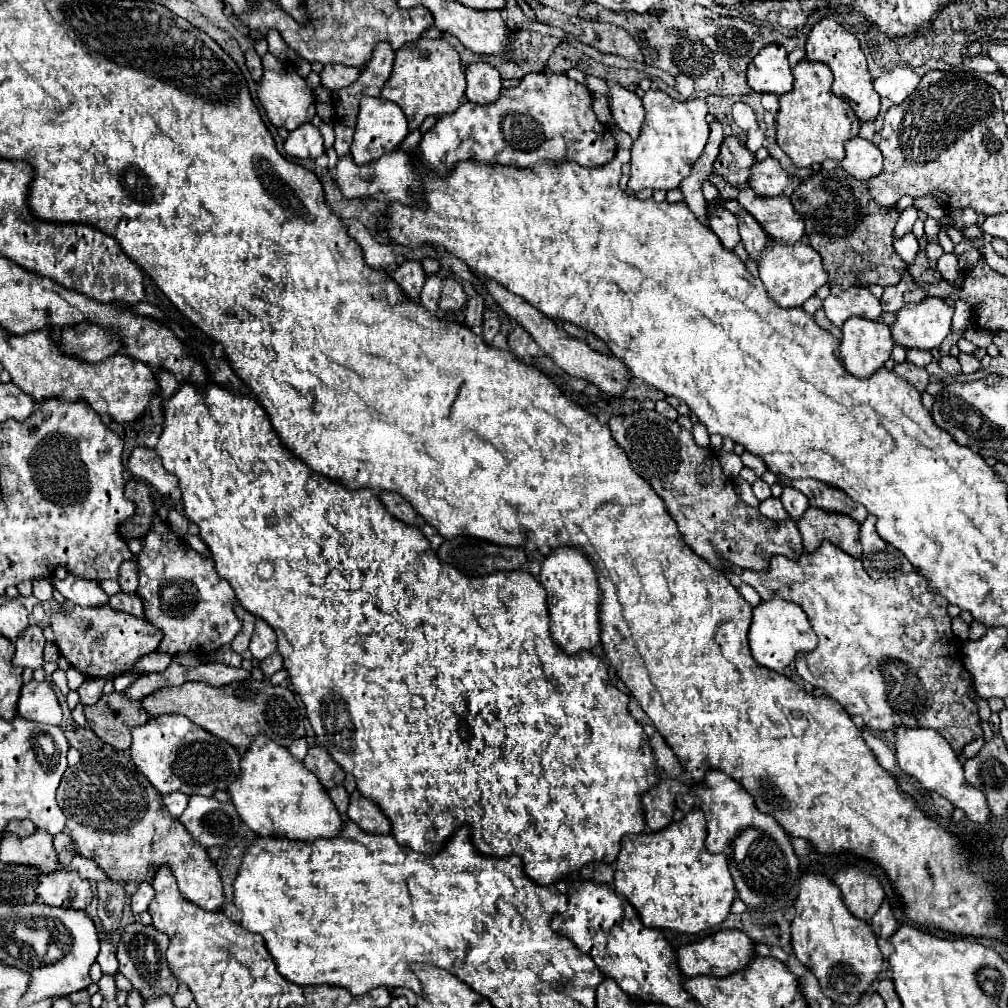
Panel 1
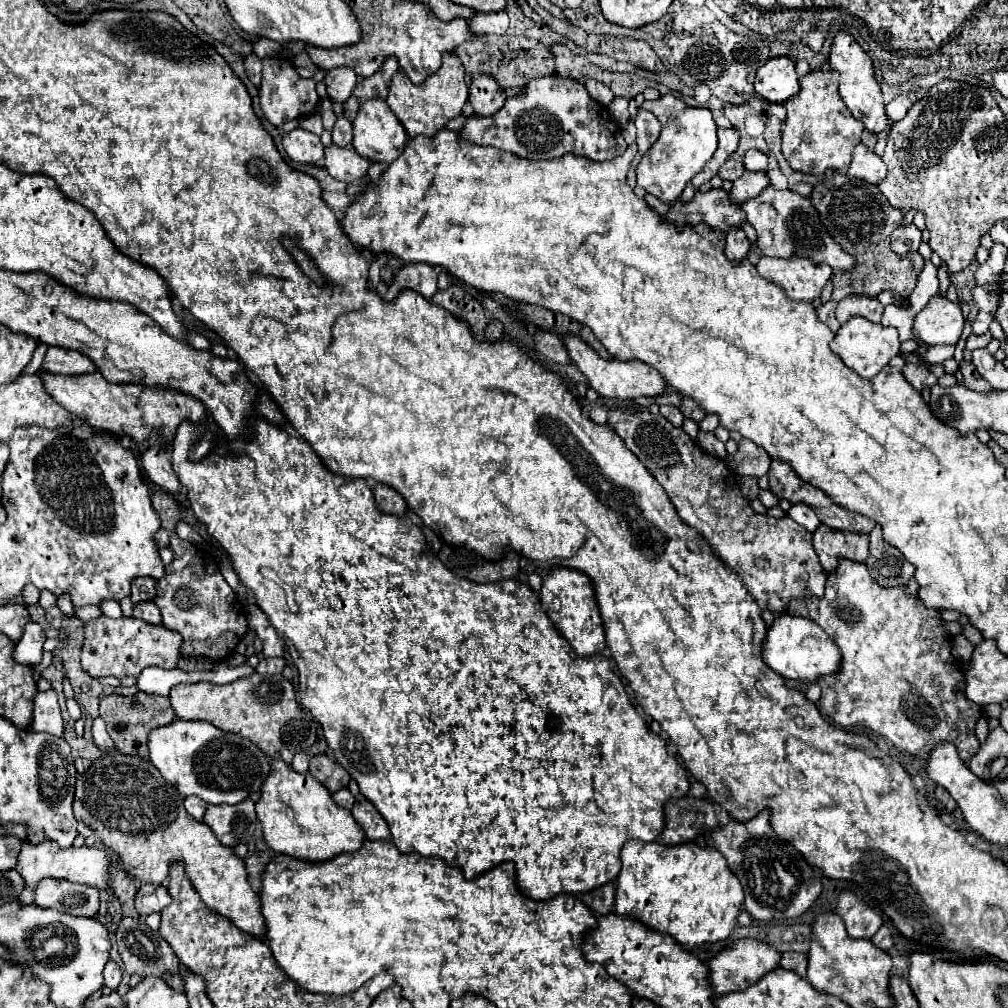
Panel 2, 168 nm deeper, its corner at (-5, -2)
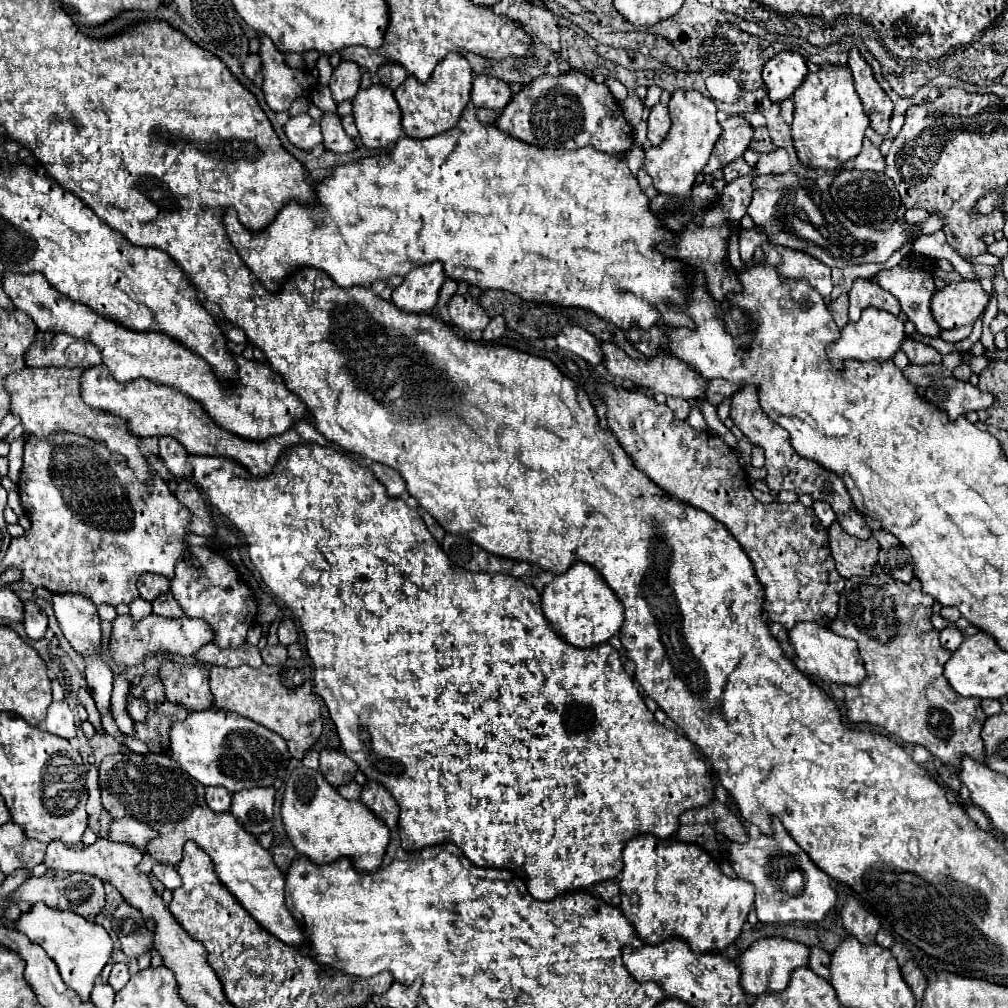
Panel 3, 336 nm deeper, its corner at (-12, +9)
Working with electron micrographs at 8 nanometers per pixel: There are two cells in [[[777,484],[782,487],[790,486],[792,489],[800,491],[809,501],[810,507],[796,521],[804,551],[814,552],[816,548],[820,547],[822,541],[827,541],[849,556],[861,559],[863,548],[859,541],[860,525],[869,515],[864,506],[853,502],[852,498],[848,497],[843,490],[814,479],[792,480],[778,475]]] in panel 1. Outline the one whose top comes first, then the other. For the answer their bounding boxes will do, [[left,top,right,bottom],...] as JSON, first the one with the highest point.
[[777,475,869,523],[796,507,863,559]]

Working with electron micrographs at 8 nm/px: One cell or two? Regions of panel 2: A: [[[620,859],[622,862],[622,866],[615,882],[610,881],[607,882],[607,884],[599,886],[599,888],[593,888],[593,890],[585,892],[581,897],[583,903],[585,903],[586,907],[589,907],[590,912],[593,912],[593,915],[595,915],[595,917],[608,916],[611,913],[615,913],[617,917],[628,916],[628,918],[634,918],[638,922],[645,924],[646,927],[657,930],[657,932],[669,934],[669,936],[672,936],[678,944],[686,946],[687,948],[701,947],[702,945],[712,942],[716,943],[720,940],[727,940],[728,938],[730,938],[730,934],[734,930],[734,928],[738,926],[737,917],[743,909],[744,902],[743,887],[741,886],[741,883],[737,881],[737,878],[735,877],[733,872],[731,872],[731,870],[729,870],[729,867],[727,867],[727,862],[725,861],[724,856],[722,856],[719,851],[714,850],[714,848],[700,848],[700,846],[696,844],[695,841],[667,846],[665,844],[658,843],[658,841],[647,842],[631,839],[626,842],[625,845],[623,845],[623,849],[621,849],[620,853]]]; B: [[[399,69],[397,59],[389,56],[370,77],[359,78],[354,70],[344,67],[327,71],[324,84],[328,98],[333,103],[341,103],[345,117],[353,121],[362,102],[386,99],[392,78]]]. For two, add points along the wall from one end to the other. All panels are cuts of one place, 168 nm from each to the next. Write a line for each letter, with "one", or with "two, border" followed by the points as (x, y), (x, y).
A: two, border (615, 882), (614, 897), (614, 912)
B: two, border (359, 78), (352, 91), (342, 104)

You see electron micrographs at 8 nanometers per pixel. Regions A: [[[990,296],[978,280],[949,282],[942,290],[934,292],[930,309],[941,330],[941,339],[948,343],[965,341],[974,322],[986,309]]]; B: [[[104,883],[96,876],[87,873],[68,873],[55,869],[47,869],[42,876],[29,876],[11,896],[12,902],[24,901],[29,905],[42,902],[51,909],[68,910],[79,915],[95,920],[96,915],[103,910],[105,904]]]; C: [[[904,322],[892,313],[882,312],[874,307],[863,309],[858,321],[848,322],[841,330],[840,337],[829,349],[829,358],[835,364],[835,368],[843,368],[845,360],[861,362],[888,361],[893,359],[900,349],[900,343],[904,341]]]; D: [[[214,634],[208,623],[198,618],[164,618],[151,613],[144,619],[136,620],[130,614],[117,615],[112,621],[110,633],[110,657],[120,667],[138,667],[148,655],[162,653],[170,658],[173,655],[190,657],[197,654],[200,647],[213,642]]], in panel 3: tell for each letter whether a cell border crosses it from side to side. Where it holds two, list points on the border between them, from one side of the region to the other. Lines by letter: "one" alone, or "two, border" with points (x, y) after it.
A: two, border (972, 325), (966, 324), (941, 330)
B: one
C: one
D: one

